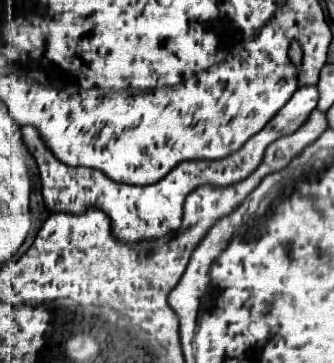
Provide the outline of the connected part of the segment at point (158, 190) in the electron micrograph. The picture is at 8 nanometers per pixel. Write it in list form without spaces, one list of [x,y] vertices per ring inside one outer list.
[[[302,86],[292,96],[292,102],[288,102],[288,106],[284,106],[284,110],[280,110],[280,114],[276,114],[276,118],[272,118],[272,122],[268,122],[268,126],[264,126],[264,130],[260,130],[260,134],[254,134],[252,142],[246,142],[240,150],[236,150],[236,154],[230,154],[228,158],[220,158],[220,162],[182,162],[180,166],[176,166],[176,170],[172,170],[160,182],[156,182],[152,186],[124,186],[124,184],[112,182],[108,176],[100,174],[100,170],[64,166],[60,160],[56,160],[52,156],[52,152],[44,146],[40,134],[32,126],[22,128],[22,138],[38,164],[42,196],[44,196],[48,210],[80,214],[88,206],[100,206],[110,216],[112,232],[118,240],[140,242],[140,240],[152,240],[152,238],[160,238],[168,232],[174,232],[182,220],[184,198],[194,188],[198,188],[202,184],[230,186],[230,184],[244,180],[262,162],[266,146],[272,144],[274,140],[278,140],[280,136],[286,136],[286,134],[292,134],[294,130],[298,130],[306,122],[308,114],[316,108],[316,102],[318,102],[316,86]]]

